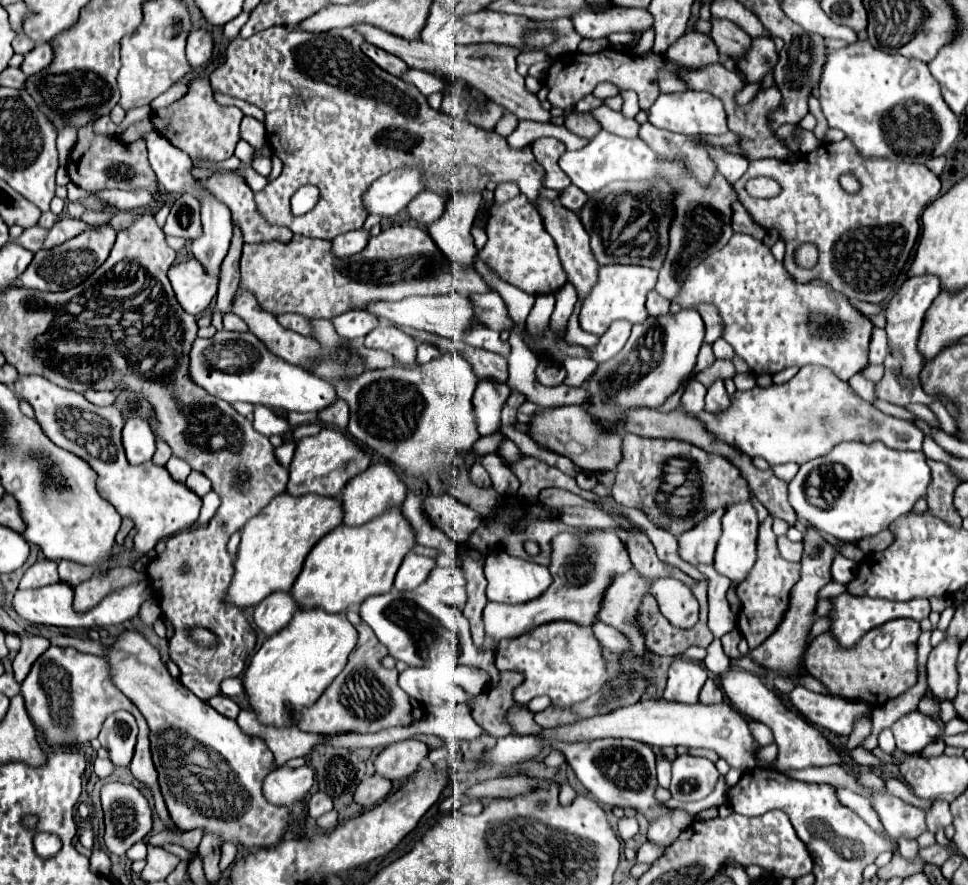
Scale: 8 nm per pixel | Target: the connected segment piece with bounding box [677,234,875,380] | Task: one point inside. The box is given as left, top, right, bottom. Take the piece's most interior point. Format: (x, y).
(772, 322)

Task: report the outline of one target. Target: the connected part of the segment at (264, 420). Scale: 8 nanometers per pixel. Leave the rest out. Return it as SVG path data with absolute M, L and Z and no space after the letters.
M255 405L253 428L257 432L261 432L263 436L271 436L271 434L283 436L289 430L289 424L283 418L279 418L273 410L269 410L263 405Z

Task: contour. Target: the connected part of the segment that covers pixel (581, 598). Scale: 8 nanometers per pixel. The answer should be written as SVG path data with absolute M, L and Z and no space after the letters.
M603 530L601 536L593 538L591 536L577 538L561 534L553 542L551 556L553 584L549 586L549 592L545 592L541 600L533 600L533 604L509 606L489 602L483 614L485 634L493 638L493 648L497 648L499 640L517 638L553 620L569 620L579 626L591 626L591 622L597 620L597 608L601 608L601 592L605 590L605 584L609 584L609 576L613 576L613 572L627 572L629 568L631 560L625 552L625 544L613 532Z

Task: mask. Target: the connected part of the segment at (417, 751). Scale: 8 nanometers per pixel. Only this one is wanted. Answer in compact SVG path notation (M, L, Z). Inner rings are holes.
M413 738L395 742L387 746L375 760L375 770L381 776L387 776L389 780L399 780L411 776L415 770L419 770L421 762L427 758L429 748L423 742L417 742Z

